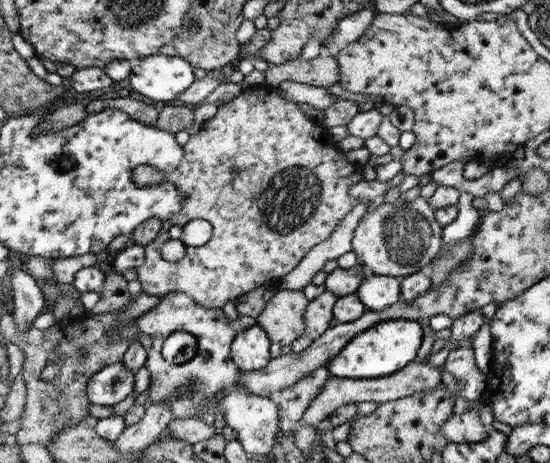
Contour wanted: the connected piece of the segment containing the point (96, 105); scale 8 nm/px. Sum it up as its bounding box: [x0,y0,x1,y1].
[87,97,160,126]

